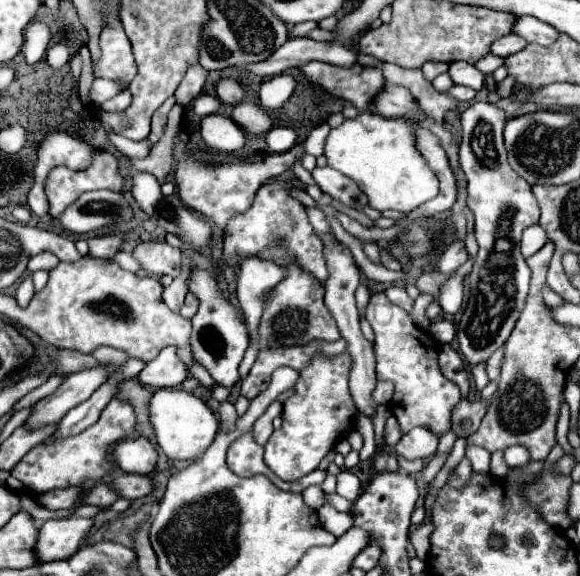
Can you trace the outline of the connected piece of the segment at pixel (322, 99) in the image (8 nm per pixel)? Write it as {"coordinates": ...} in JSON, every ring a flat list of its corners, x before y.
{"coordinates":[[291,69,287,73,297,79,297,89,279,111,273,111,273,119,275,125,291,127,297,133,297,141,303,143,313,127,323,123,329,115,343,111,349,103,321,91,321,87,313,85,299,69]]}

